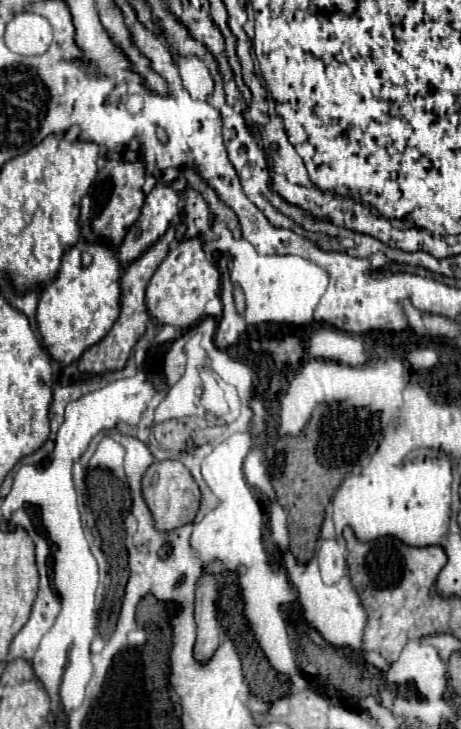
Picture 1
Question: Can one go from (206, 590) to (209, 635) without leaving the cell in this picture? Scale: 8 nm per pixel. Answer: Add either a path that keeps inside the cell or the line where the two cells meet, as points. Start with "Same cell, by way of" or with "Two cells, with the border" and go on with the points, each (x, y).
Same cell, by way of (204, 613)

